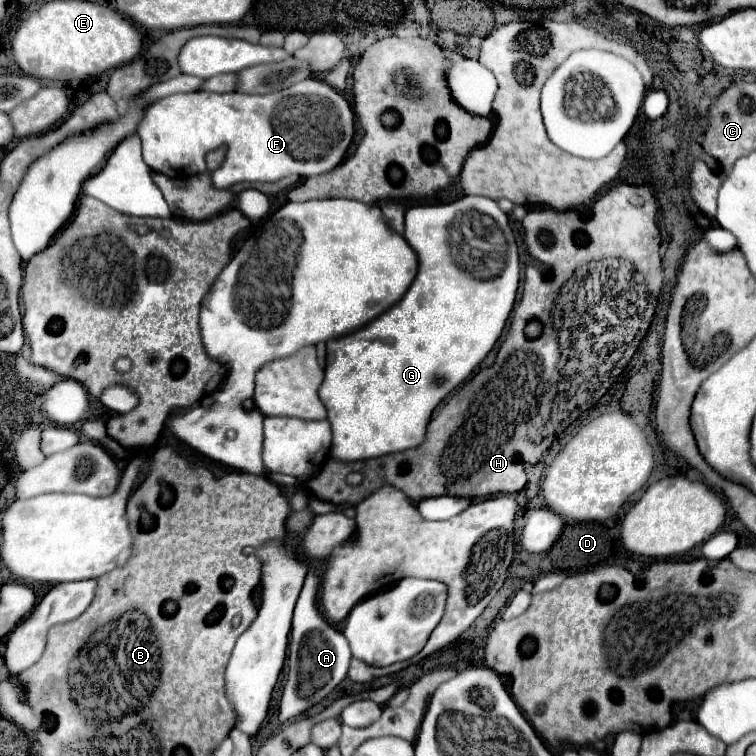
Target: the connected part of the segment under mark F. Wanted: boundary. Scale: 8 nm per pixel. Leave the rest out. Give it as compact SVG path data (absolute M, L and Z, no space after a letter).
M306 79L292 87L286 87L268 95L246 93L174 93L152 103L140 123L138 135L142 139L142 157L146 165L166 177L186 179L190 175L206 171L206 153L218 147L226 147L222 165L212 173L216 189L228 189L236 183L254 181L278 181L290 175L314 177L332 171L340 165L354 139L356 117L350 103L324 79Z

